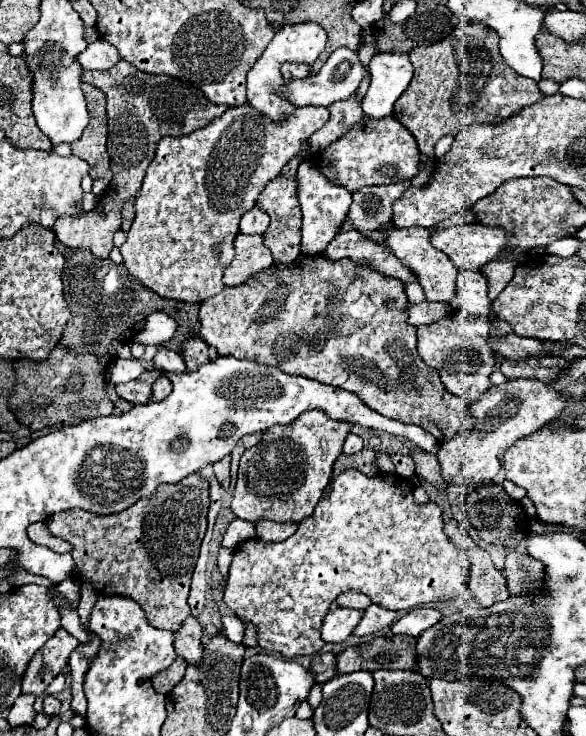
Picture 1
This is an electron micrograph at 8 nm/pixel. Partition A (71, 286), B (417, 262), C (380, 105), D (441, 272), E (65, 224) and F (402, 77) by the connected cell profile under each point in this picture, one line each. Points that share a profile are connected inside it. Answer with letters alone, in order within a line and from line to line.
A
B D
C F
E

